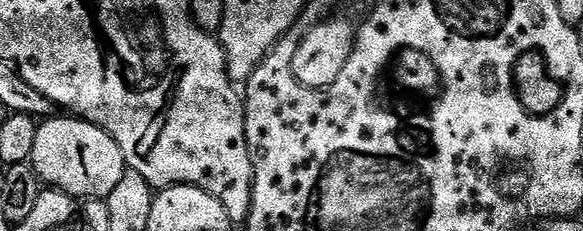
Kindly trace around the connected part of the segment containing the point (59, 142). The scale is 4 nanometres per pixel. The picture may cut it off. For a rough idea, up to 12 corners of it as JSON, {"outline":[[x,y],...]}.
{"outline":[[67,114],[38,125],[44,185],[106,200],[128,171],[104,128]]}

